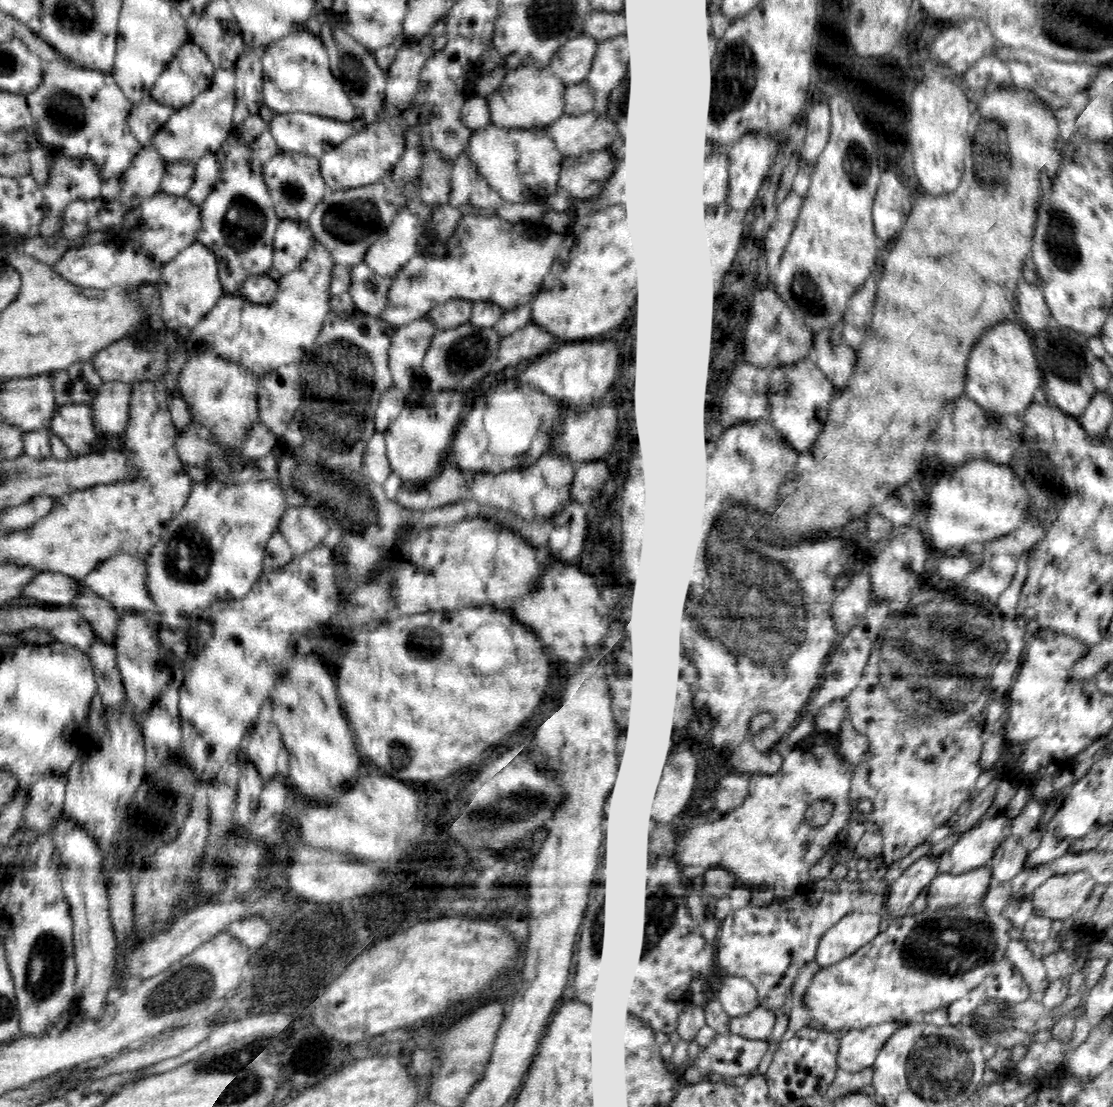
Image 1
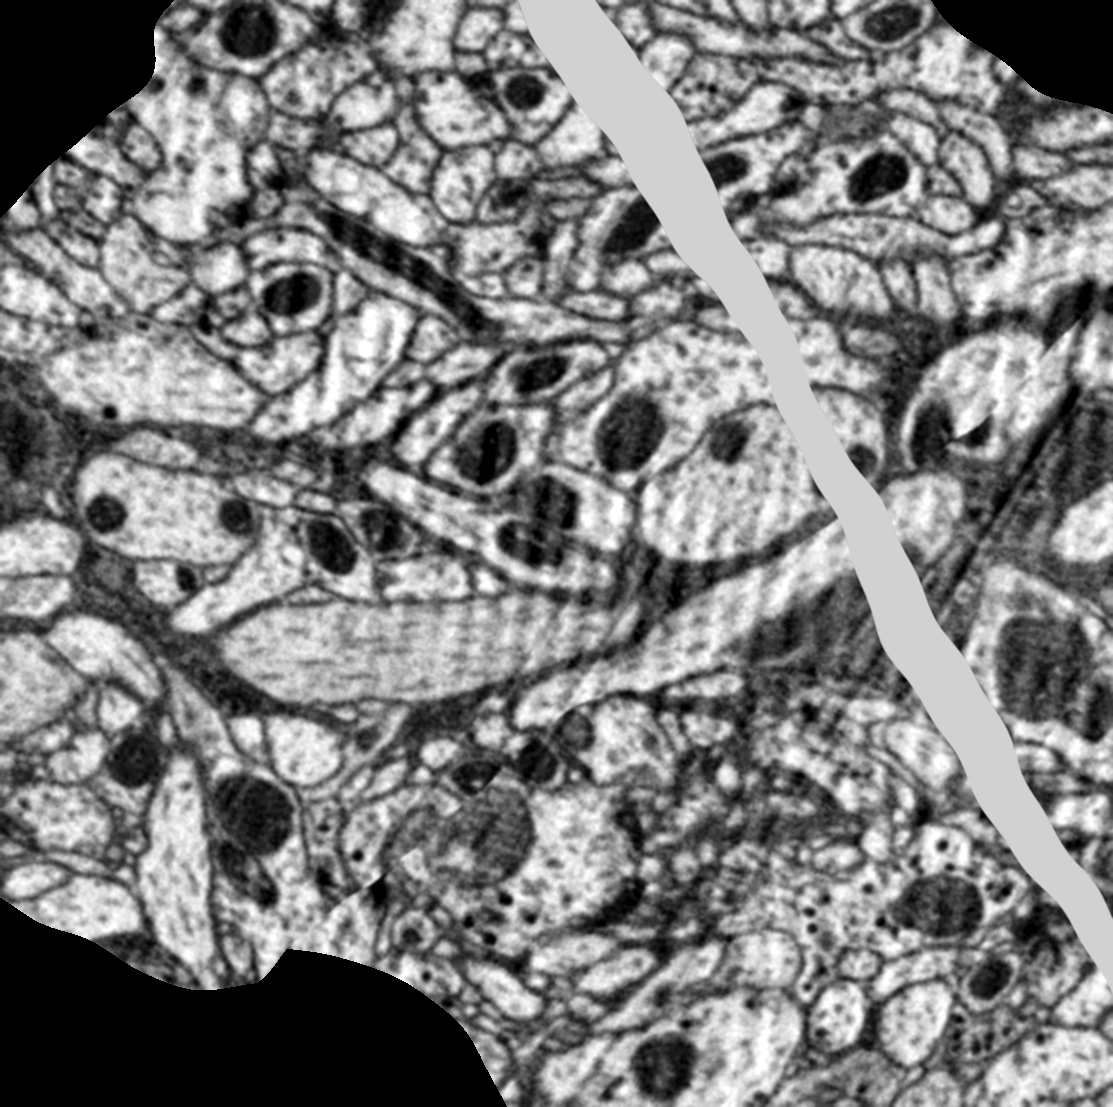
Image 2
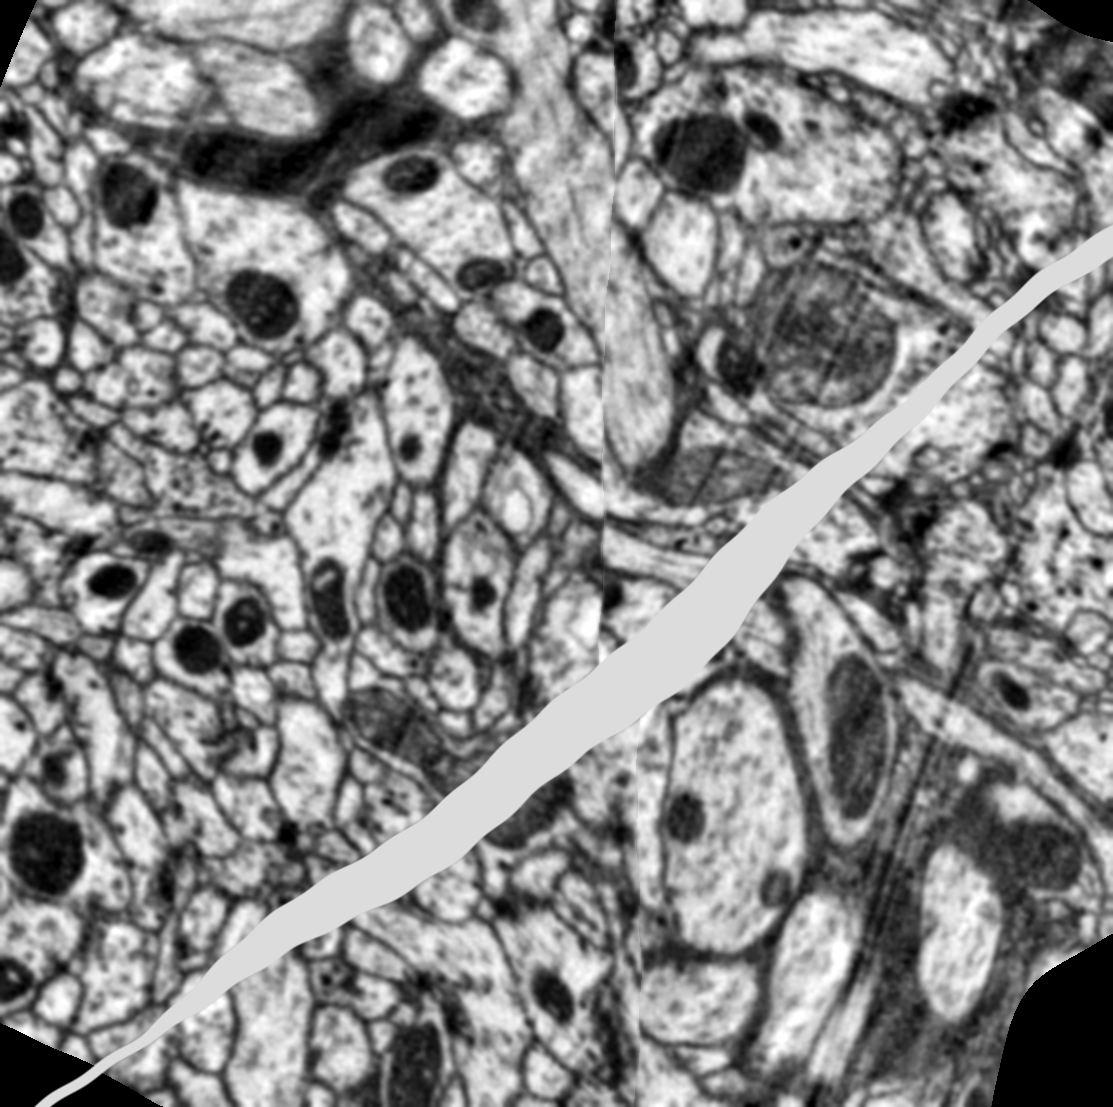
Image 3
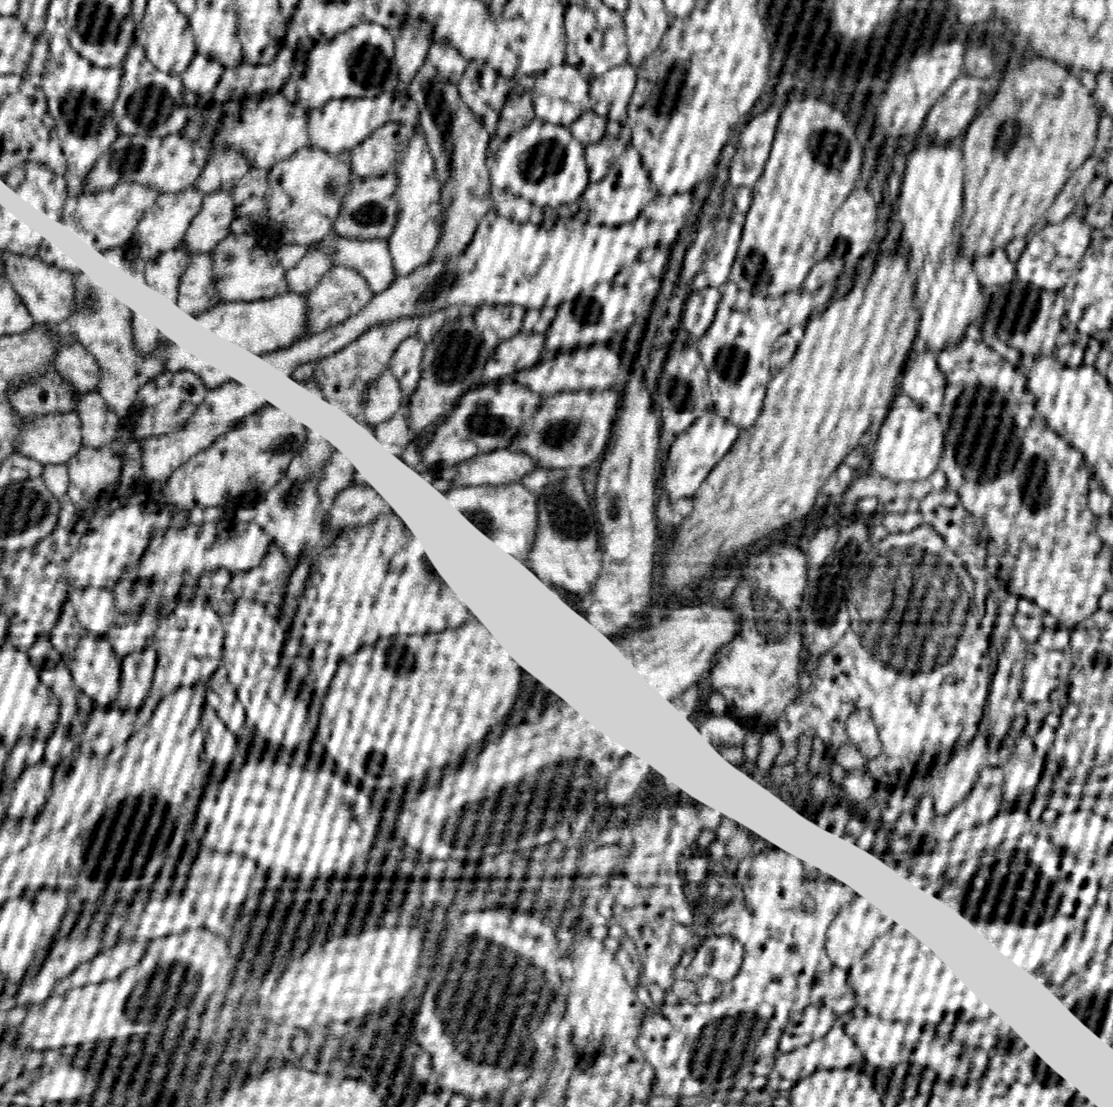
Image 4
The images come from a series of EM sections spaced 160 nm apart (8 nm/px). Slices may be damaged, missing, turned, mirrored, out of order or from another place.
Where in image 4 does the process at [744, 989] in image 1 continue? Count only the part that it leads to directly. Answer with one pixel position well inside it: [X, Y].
[719, 956]

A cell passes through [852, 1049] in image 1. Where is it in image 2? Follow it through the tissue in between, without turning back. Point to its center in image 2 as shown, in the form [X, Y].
[931, 963]

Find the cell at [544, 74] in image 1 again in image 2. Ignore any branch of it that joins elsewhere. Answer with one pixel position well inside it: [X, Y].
[221, 268]

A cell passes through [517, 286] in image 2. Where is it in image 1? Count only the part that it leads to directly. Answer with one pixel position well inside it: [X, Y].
[408, 343]

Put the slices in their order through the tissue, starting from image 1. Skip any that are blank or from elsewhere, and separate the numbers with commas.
1, 3, 4, 2

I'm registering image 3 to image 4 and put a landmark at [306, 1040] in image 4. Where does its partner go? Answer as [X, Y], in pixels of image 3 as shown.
[980, 1012]

